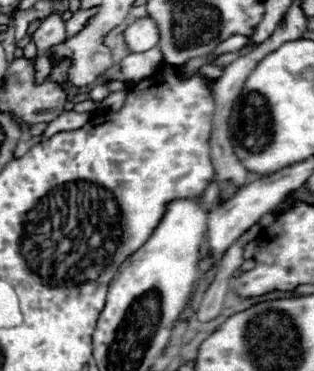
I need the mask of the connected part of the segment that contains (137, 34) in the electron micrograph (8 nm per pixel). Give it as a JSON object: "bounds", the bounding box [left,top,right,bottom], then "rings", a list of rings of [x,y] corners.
{"bounds":[124,17,160,53],"rings":[[[142,17],[134,21],[126,31],[124,31],[128,49],[138,53],[138,51],[148,51],[158,45],[160,35],[158,35],[158,25],[152,21],[152,17]]]}

